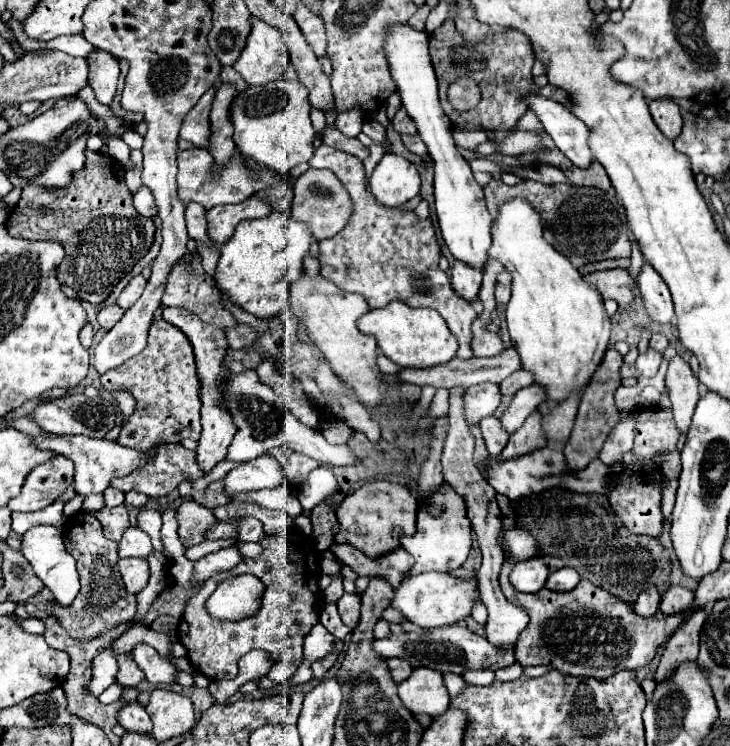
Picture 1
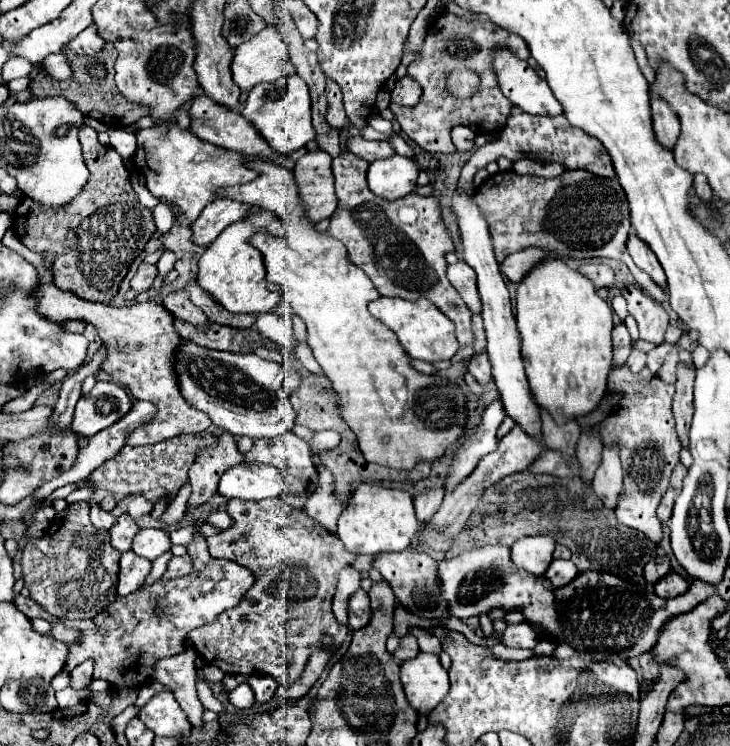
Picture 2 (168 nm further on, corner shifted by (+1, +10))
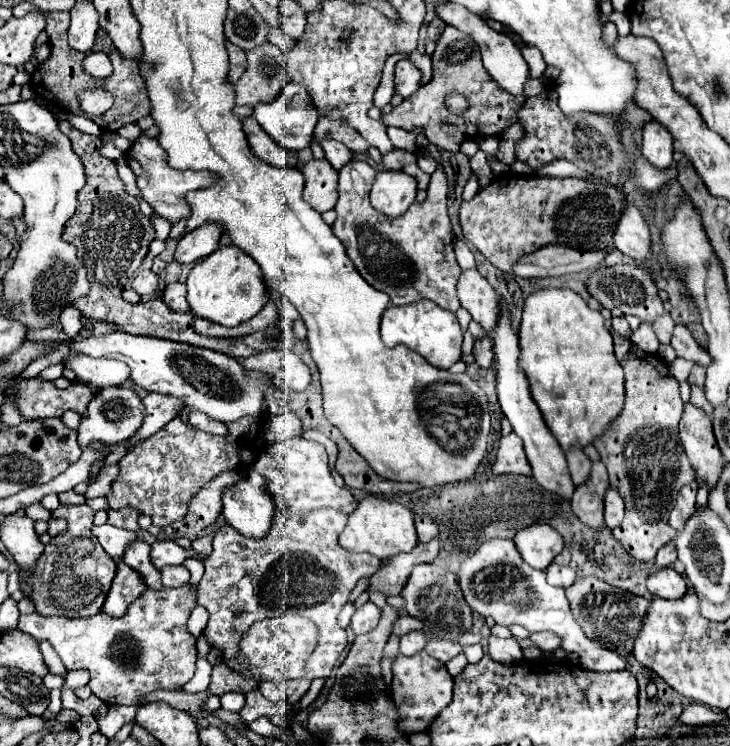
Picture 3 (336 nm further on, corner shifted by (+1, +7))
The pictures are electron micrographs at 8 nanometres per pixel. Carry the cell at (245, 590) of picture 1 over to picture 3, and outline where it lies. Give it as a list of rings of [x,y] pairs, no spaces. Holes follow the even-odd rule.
[[[191,586],[163,588],[161,592],[145,590],[123,618],[103,616],[99,612],[87,620],[79,620],[33,612],[19,616],[19,630],[35,640],[47,640],[69,670],[89,670],[89,686],[105,704],[131,706],[159,688],[183,690],[193,678],[197,648],[191,644],[187,618],[195,604],[195,590]]]

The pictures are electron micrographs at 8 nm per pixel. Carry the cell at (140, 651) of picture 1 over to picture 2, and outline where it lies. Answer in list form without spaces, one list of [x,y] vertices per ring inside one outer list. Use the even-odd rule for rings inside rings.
[[[187,647],[173,657],[163,657],[163,661],[153,667],[153,681],[171,689],[171,693],[187,713],[191,725],[199,729],[203,725],[203,705],[197,699],[195,691],[195,659],[197,653],[193,647]]]

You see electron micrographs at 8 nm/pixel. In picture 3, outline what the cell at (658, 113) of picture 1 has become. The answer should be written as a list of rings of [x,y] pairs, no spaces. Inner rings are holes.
[[[649,122],[643,126],[641,154],[649,164],[659,170],[673,166],[673,140],[659,122]]]

